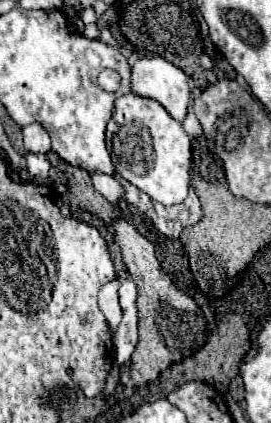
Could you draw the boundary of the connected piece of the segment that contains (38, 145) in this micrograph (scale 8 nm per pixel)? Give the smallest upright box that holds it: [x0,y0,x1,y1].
[23,123,51,153]

